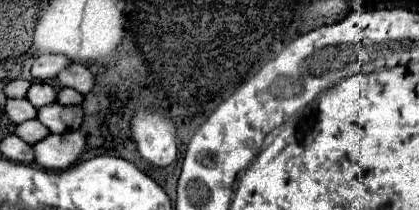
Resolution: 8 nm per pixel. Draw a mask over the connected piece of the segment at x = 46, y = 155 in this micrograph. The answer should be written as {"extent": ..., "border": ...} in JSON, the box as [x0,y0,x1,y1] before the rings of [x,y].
{"extent":[33,131,87,171],"border":[[[67,131],[61,135],[47,135],[43,141],[33,145],[35,163],[43,169],[61,171],[71,165],[83,155],[87,147],[87,139],[81,131]]]}

